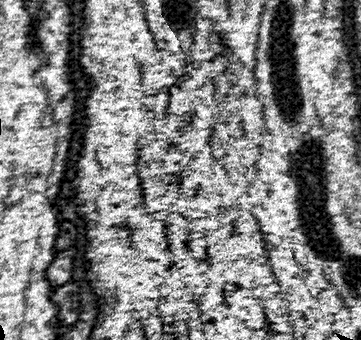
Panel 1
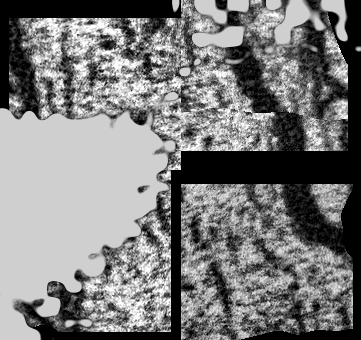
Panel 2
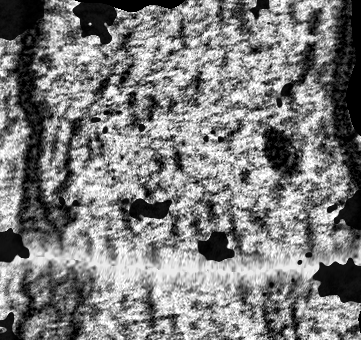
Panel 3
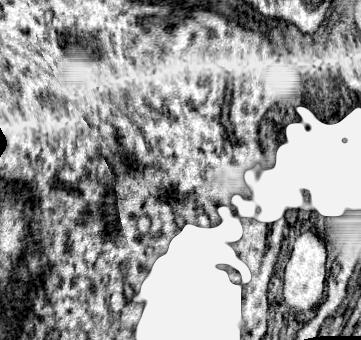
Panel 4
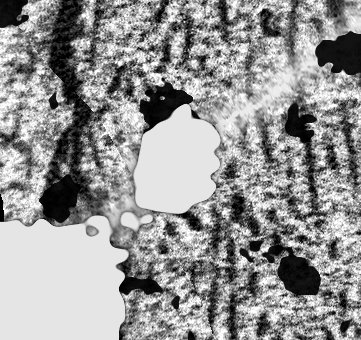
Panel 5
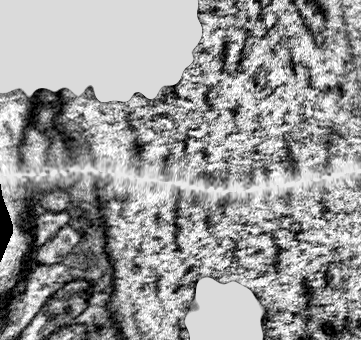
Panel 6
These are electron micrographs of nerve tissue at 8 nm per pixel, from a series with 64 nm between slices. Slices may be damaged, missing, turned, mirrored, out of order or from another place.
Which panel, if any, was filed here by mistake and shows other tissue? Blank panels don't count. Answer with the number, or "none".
4

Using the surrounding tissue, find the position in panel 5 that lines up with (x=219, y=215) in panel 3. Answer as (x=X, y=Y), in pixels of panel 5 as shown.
(x=258, y=177)

